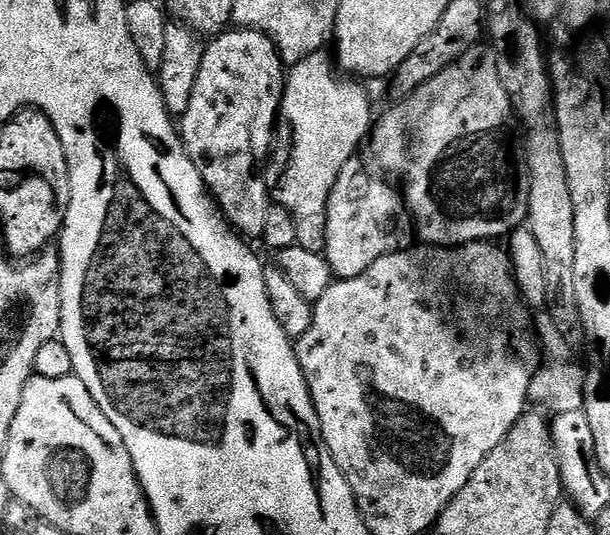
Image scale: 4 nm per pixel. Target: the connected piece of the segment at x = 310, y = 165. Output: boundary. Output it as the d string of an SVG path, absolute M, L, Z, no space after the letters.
M325 51L312 53L284 74L279 112L279 137L285 140L285 166L282 167L277 182L271 186L272 200L287 210L293 220L297 244L307 251L316 253L321 253L324 248L325 211L331 187L339 171L354 156L353 148L361 139L363 141L366 138L367 130L375 121L373 109L369 106L369 97L361 86L364 84L345 75L338 76L331 68L331 57L327 54Z

